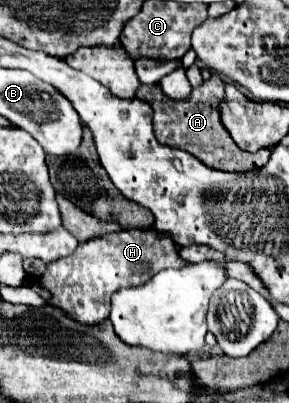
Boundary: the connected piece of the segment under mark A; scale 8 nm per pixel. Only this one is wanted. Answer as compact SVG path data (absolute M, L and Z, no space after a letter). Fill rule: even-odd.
M213 75L209 81L203 83L203 87L193 89L191 95L181 101L169 99L159 85L141 85L137 97L153 105L155 111L153 127L159 143L191 153L211 169L219 169L219 171L261 169L269 161L269 149L261 149L259 153L243 153L243 149L235 145L235 141L219 121L219 105L223 101L223 89L225 89L225 81Z

